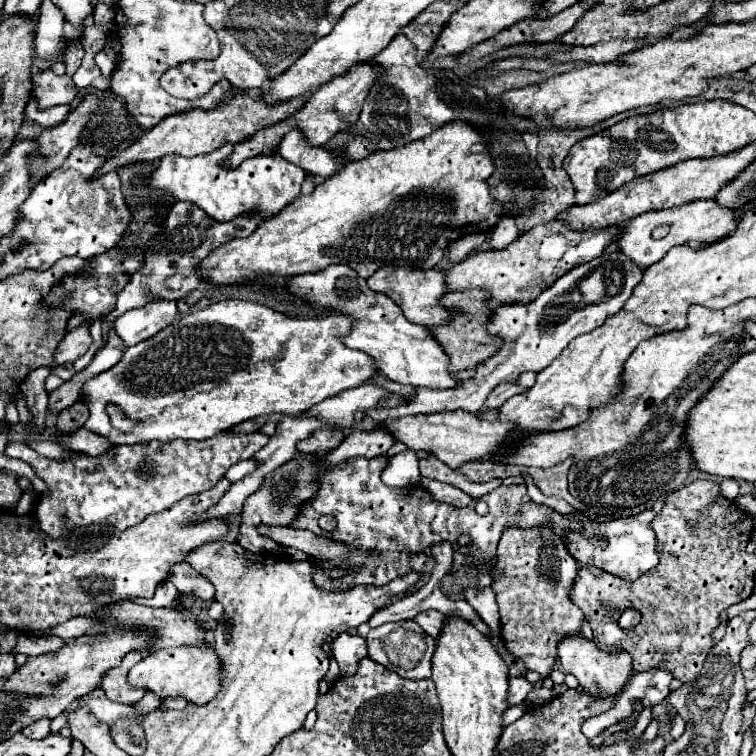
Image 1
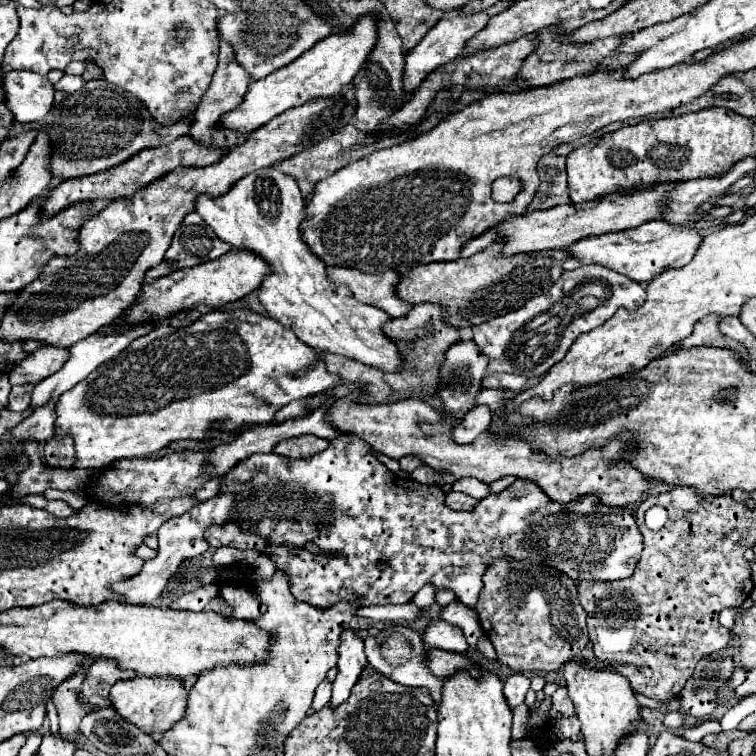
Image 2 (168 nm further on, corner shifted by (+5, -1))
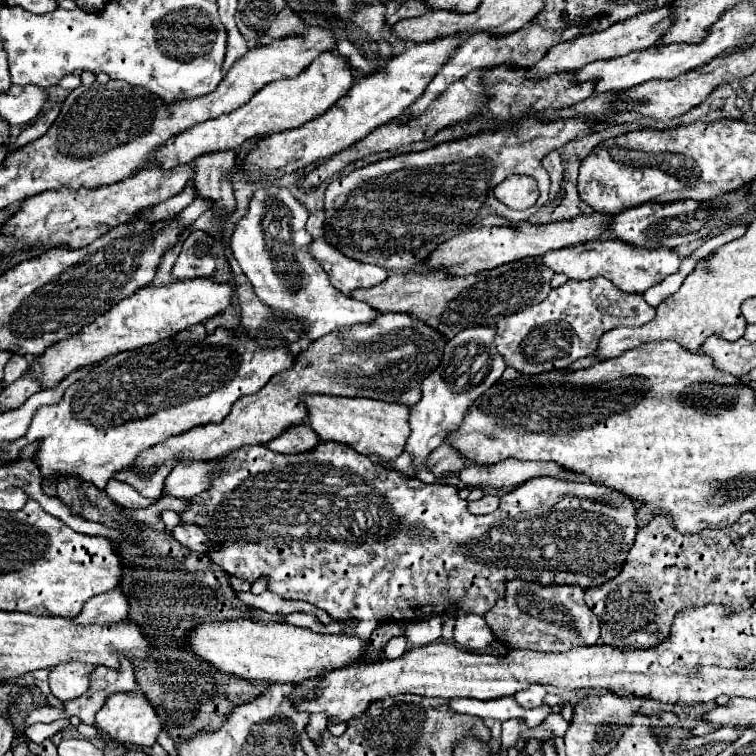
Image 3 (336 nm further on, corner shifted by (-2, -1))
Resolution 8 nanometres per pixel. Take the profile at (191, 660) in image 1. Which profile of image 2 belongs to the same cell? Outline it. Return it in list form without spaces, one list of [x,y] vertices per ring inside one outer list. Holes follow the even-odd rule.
[[[136,677],[132,681],[118,681],[110,689],[110,705],[112,709],[128,723],[136,725],[144,733],[154,733],[154,731],[168,731],[178,719],[184,717],[186,703],[188,701],[188,691],[184,689],[182,681],[174,677]]]

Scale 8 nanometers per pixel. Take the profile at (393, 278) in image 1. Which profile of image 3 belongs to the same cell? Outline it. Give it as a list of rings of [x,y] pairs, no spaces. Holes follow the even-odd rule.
[[[315,239],[311,243],[309,251],[313,251],[315,259],[329,273],[333,287],[337,287],[345,295],[351,295],[355,289],[373,287],[373,285],[381,283],[383,279],[387,279],[387,275],[389,275],[381,267],[373,267],[373,265],[357,263],[355,259],[347,259],[339,251],[333,251],[333,247],[329,247],[329,243],[325,243],[325,239]]]

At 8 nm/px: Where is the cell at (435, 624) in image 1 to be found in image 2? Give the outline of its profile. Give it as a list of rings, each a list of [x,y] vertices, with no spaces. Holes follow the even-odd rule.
[[[440,619],[432,621],[432,625],[424,631],[422,637],[424,637],[424,643],[428,643],[430,647],[438,647],[438,649],[454,651],[454,653],[468,651],[468,643],[466,643],[462,629]]]

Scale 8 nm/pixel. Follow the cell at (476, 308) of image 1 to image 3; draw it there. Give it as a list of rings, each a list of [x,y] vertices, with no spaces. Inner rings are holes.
[[[381,313],[379,319],[373,323],[361,325],[361,327],[351,327],[345,331],[329,333],[317,341],[313,341],[305,351],[301,351],[293,363],[291,369],[281,371],[269,379],[269,383],[253,395],[241,397],[231,413],[221,421],[221,423],[209,423],[201,427],[193,427],[181,435],[169,437],[165,443],[159,443],[151,447],[149,451],[143,451],[137,461],[133,463],[133,469],[141,473],[151,473],[155,471],[161,463],[167,459],[179,457],[183,459],[217,459],[225,457],[235,449],[241,449],[245,445],[265,445],[271,439],[279,437],[285,429],[293,425],[301,425],[307,421],[307,407],[301,403],[303,395],[313,395],[313,393],[323,393],[323,395],[337,395],[337,397],[367,397],[367,399],[379,399],[387,403],[403,403],[413,407],[421,399],[421,385],[423,381],[437,369],[441,357],[443,357],[443,347],[447,339],[441,335],[437,329],[421,321],[419,317],[413,317],[409,313]]]

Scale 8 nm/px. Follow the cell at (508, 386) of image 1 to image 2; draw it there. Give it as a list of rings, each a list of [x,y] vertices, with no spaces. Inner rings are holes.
[[[478,405],[474,407],[474,411],[470,411],[466,415],[466,419],[458,425],[458,429],[454,429],[452,439],[458,441],[458,445],[466,445],[466,443],[474,443],[474,439],[484,433],[490,425],[492,413],[486,405]]]

